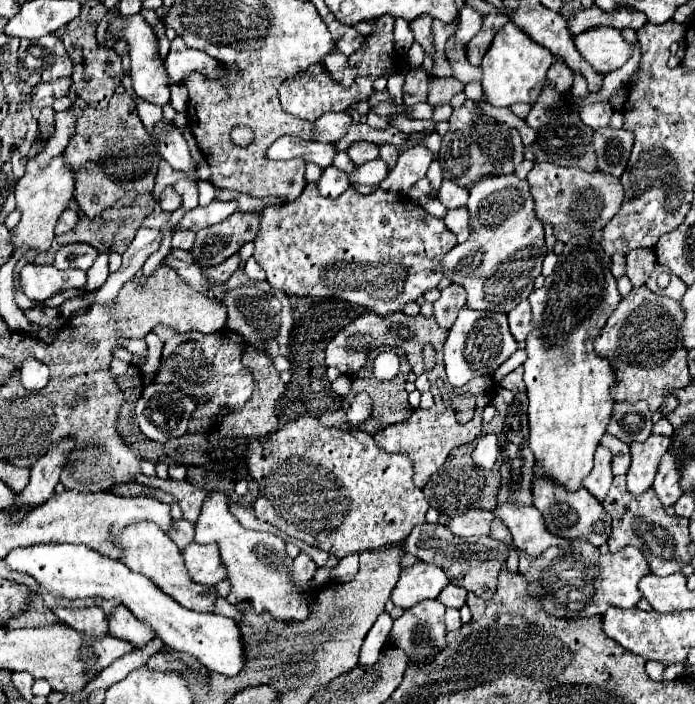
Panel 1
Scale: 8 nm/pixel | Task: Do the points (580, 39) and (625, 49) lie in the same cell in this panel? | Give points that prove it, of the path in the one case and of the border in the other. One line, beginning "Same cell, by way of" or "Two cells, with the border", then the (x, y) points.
Same cell, by way of (603, 45)

